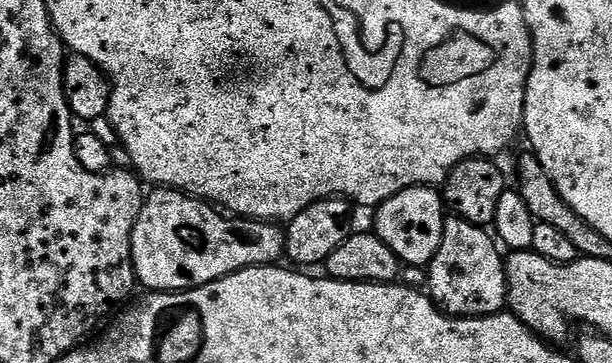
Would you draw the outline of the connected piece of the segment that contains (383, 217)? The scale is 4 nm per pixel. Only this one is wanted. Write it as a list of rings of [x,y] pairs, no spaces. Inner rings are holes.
[[[417,185],[400,191],[396,195],[392,195],[392,199],[377,206],[375,213],[378,214],[374,217],[373,232],[385,245],[392,247],[392,251],[403,266],[429,266],[436,251],[440,251],[444,223],[448,216],[447,210],[444,208],[443,194],[437,188],[429,185]]]

